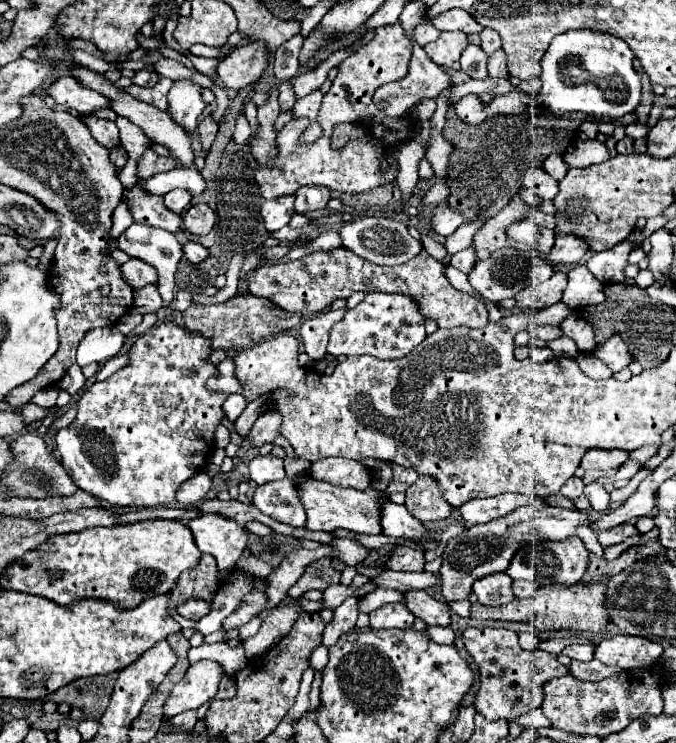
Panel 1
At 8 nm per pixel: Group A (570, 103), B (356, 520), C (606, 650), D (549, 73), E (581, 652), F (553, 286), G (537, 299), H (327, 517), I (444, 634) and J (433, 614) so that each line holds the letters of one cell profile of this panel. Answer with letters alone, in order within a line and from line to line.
A D
B H
C
E
F G
I
J

